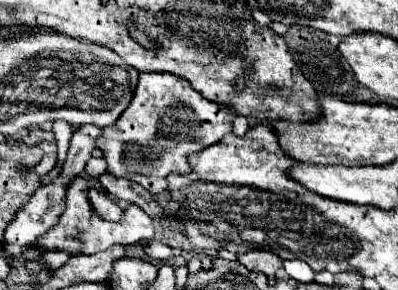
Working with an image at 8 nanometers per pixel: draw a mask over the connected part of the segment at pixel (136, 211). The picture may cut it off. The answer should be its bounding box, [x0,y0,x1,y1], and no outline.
[44,176,154,256]

